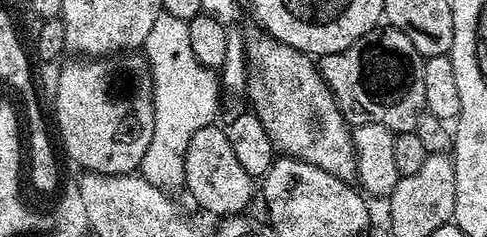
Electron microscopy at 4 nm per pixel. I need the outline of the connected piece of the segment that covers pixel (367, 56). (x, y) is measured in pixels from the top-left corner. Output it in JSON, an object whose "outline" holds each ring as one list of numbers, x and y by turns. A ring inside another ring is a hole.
{"outline":[[389,25,379,26,369,31,360,41,348,45,340,53,328,53,317,60,318,72,322,74,322,80,328,85,328,89,334,95,336,105,340,113,345,117,351,128,360,125,375,123,384,125,392,132,412,131,418,124,418,118,426,111,424,101,424,57,408,41,404,33,400,33,395,27]]}

